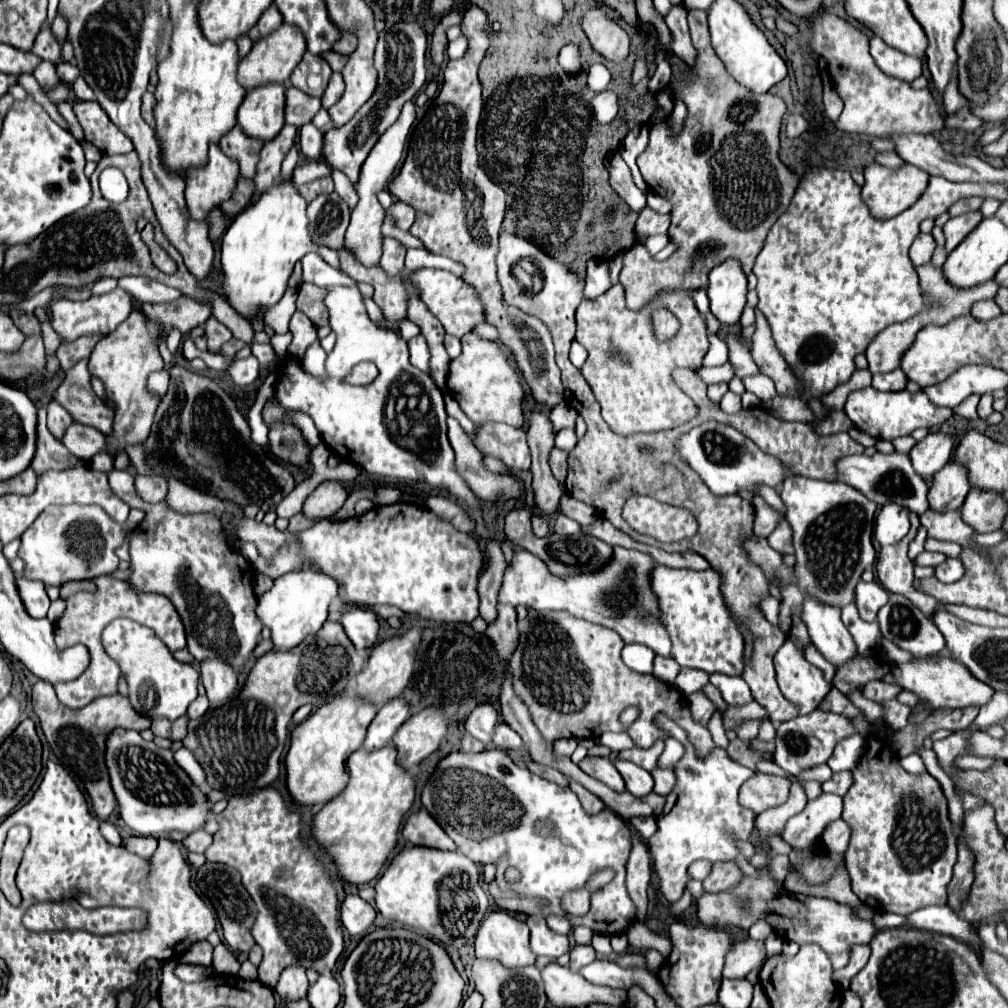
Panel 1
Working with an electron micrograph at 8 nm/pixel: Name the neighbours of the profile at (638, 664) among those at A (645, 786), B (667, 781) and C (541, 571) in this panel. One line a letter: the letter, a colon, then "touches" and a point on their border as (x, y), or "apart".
A: apart
B: apart
C: touches (643, 645)

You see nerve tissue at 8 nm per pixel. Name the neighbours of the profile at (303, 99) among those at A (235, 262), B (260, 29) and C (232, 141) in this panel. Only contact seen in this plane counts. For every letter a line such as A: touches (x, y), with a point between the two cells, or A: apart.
A: apart
B: apart
C: apart

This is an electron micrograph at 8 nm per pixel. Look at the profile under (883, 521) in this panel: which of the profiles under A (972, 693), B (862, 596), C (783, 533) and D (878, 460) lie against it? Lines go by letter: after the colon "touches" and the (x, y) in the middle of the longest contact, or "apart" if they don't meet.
A: apart
B: apart
C: apart
D: touches (895, 503)

